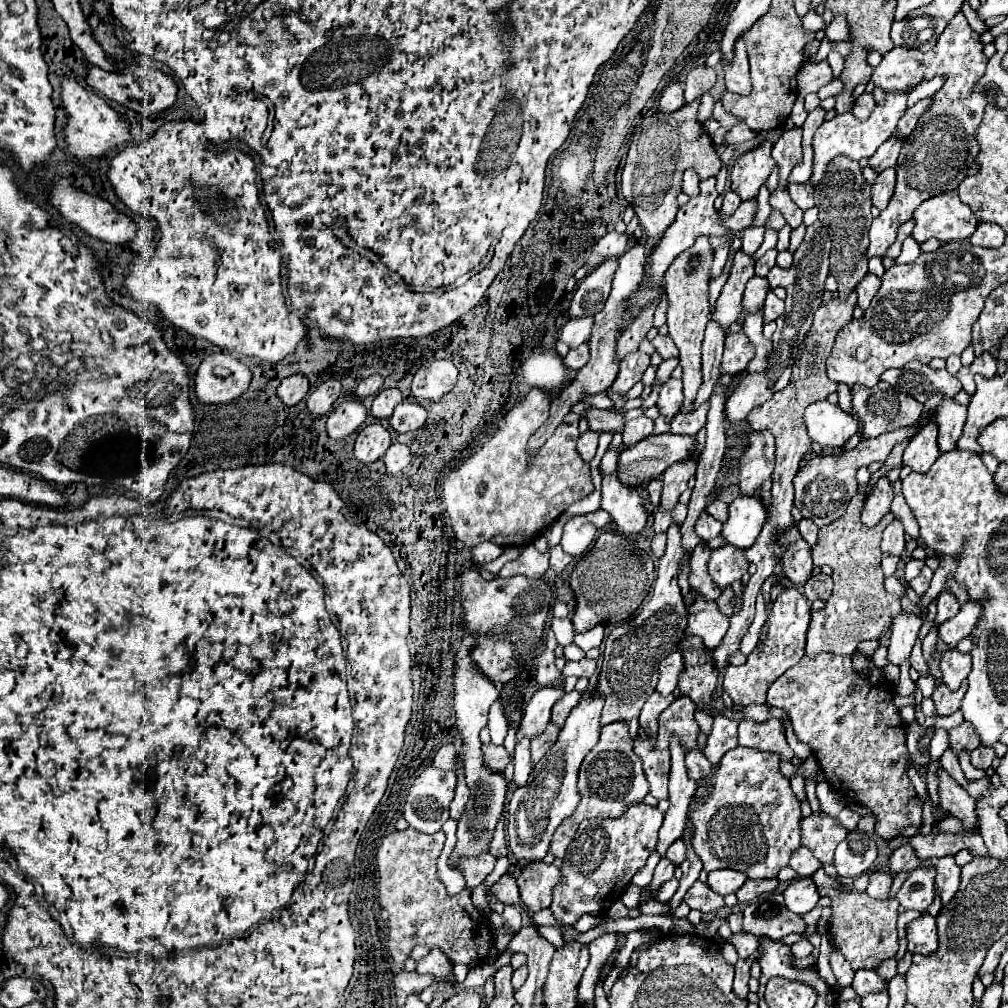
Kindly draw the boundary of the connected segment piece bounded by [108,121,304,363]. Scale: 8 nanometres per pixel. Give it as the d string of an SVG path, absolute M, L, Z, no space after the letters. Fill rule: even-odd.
M180 121L180 123L164 123L158 133L152 137L152 141L146 141L146 143L140 143L140 145L128 145L126 149L122 149L118 153L118 157L112 159L110 163L110 171L108 171L108 177L110 177L110 183L114 185L118 197L124 201L124 205L128 209L132 209L134 213L138 215L146 215L146 217L152 217L156 219L158 223L158 231L160 231L160 237L158 237L158 243L156 243L156 251L154 251L154 257L150 261L144 261L142 255L138 253L136 261L132 263L130 267L130 273L128 273L128 279L126 279L126 289L128 293L136 299L136 301L148 301L148 303L154 303L164 315L166 319L188 331L190 335L194 337L202 337L202 339L208 339L210 343L222 347L222 349L228 349L228 351L234 351L234 353L242 353L242 355L252 355L252 357L260 357L264 361L280 361L284 359L288 353L294 351L294 347L298 345L298 341L304 337L304 325L302 321L292 313L288 311L286 307L286 299L282 295L282 285L280 285L280 253L274 251L270 247L270 229L268 229L268 223L266 223L266 215L264 215L264 209L260 207L260 201L258 201L258 191L256 191L256 171L254 171L254 161L250 155L242 153L242 151L236 151L236 149L230 149L230 151L224 151L224 153L210 153L202 139L200 139L200 131L196 127L194 121Z

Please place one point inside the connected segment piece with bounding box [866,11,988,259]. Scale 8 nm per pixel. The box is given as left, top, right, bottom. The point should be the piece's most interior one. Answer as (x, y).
(935, 158)

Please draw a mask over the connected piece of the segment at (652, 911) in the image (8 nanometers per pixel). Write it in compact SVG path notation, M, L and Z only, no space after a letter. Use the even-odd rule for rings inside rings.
M650 901L646 905L640 907L644 915L672 915L670 907L666 903L660 903L660 901Z

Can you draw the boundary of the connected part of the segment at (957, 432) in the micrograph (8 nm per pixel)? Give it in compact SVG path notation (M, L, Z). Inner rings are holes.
M944 397L938 407L936 407L936 417L934 421L938 423L938 445L940 451L946 453L950 449L956 449L956 441L962 435L962 427L966 423L966 407L960 405L956 399Z

